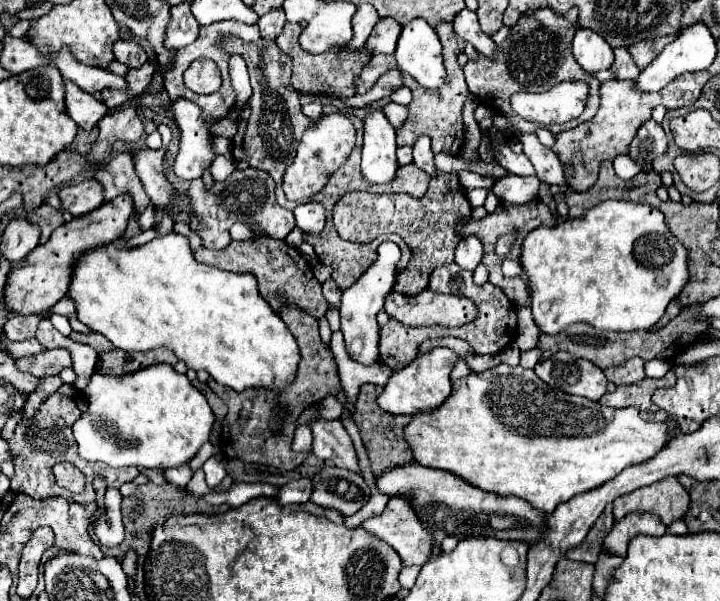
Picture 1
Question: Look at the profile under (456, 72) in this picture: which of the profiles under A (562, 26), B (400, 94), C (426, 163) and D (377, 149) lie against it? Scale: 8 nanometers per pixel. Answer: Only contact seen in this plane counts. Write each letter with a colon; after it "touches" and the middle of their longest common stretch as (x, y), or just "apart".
A: touches (465, 80)
B: touches (410, 92)
C: touches (428, 138)
D: touches (395, 137)

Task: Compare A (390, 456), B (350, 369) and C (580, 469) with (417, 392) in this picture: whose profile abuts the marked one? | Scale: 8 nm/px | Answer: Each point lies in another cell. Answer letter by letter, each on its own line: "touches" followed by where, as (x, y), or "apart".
A: touches (388, 411)
B: touches (387, 378)
C: touches (435, 407)

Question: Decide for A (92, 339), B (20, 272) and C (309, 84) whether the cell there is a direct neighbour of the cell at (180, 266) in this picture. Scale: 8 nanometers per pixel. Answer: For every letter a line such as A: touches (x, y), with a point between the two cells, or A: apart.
A: touches (103, 337)
B: touches (80, 255)
C: apart

